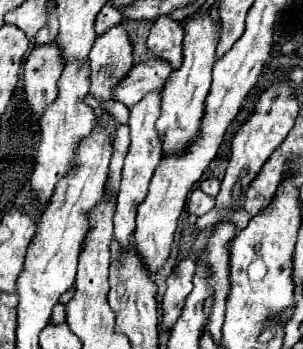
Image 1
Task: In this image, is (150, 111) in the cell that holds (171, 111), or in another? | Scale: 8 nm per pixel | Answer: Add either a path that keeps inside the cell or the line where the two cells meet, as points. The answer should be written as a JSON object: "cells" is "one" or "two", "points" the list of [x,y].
{"cells":"two","points":[[161,91],[161,116],[160,118],[158,118],[158,121],[156,122],[156,128],[158,129],[158,132],[160,133],[162,139],[163,155]]}

